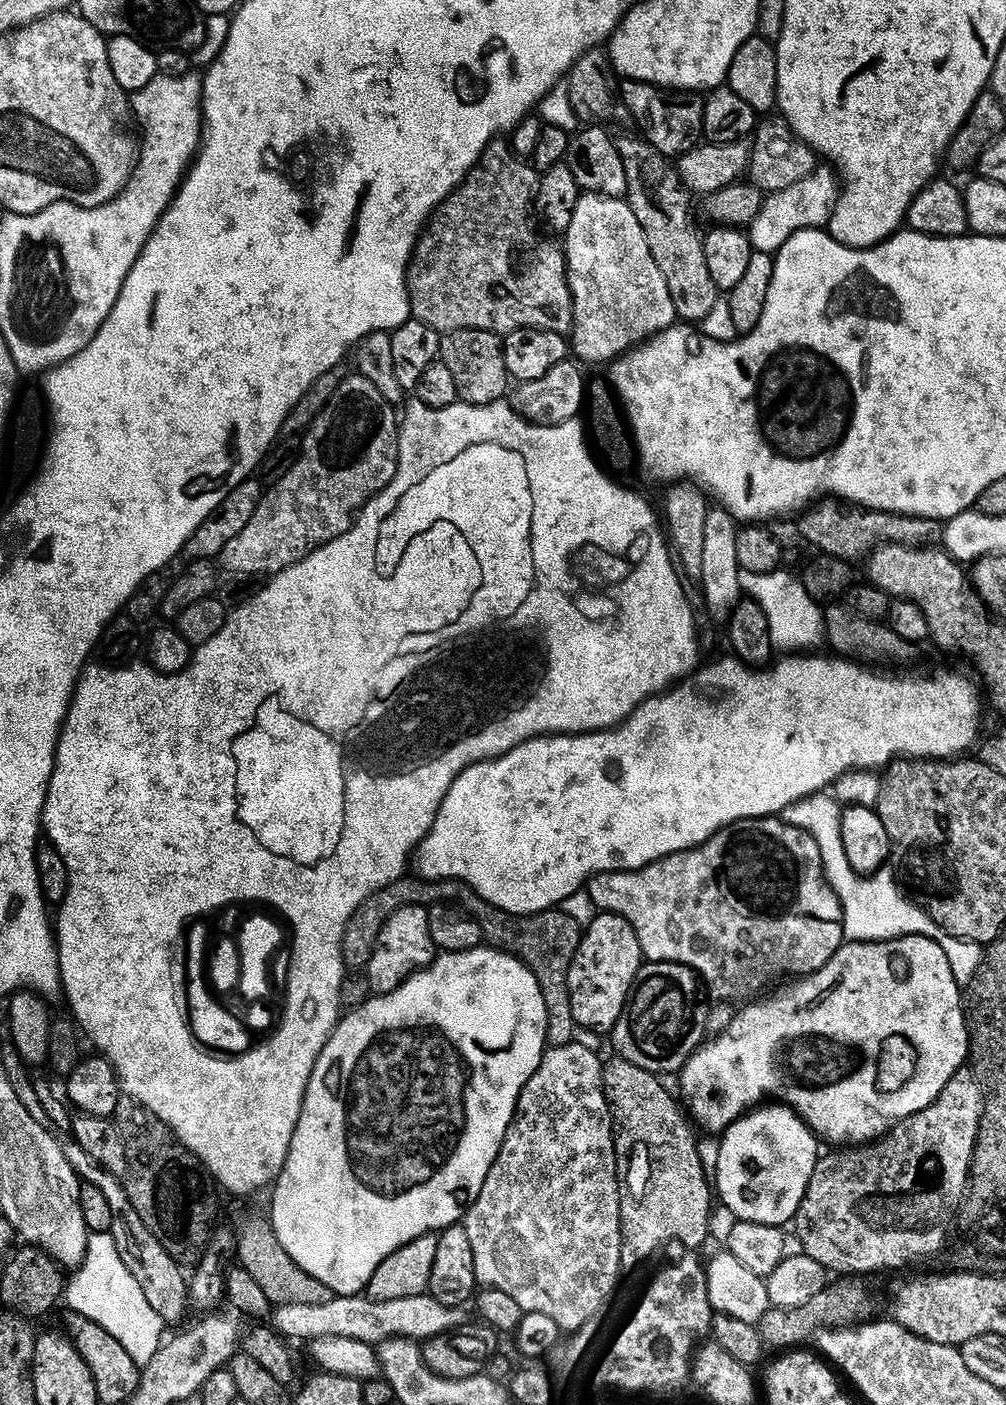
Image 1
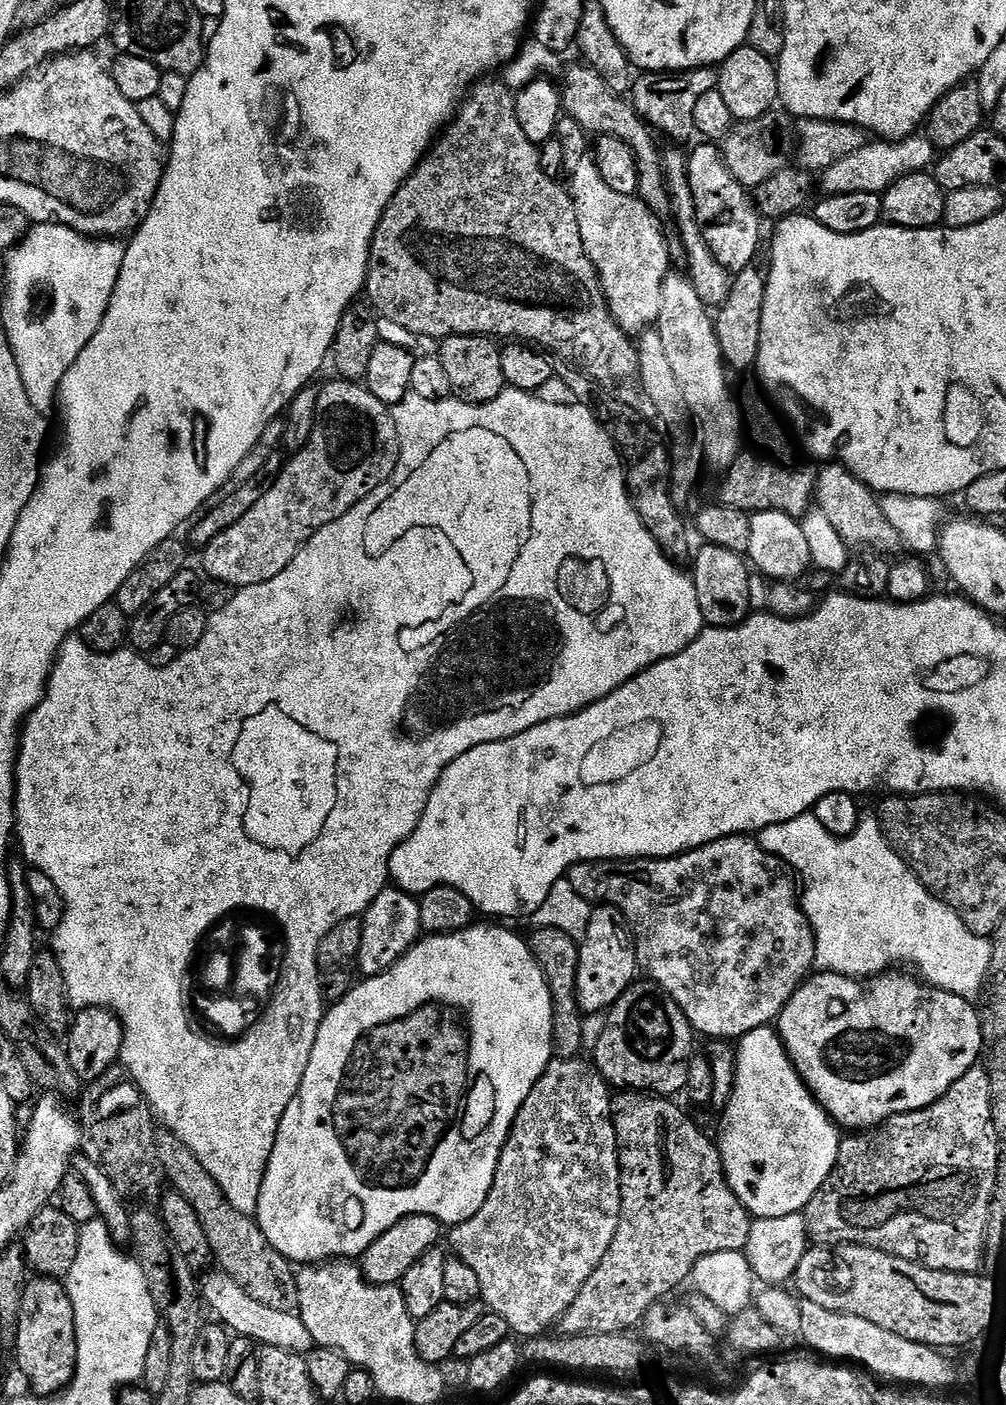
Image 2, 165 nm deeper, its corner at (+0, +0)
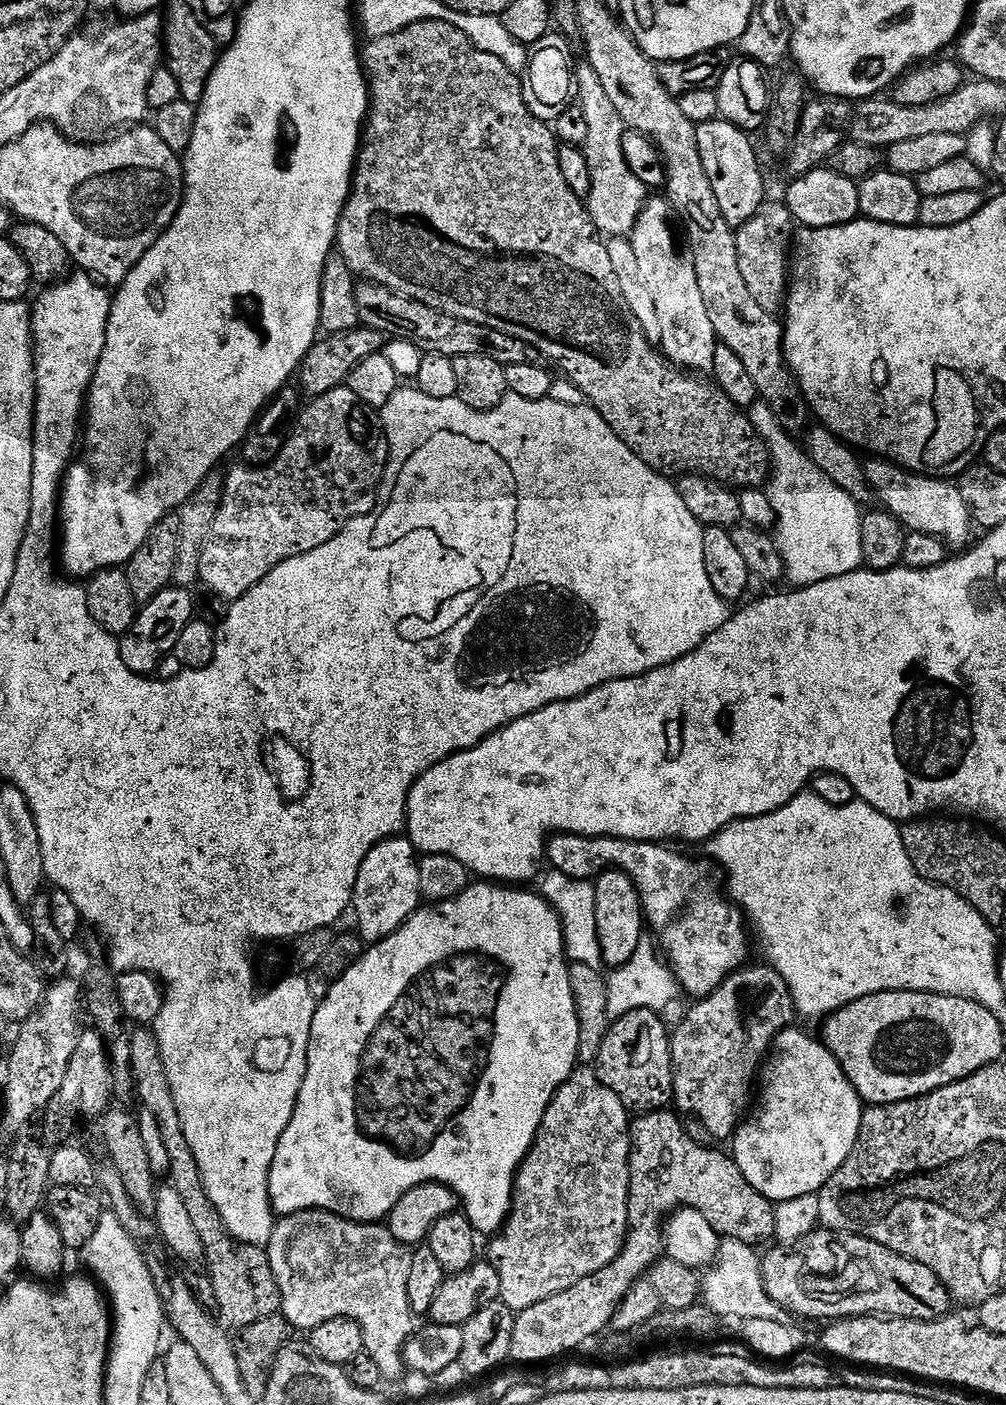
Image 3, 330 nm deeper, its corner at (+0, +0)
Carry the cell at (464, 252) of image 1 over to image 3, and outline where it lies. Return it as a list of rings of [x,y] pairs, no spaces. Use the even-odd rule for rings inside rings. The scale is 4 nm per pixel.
[[[445,20],[414,22],[397,32],[391,32],[385,36],[373,36],[367,42],[369,44],[363,45],[362,48],[362,63],[366,79],[370,85],[370,107],[367,121],[362,129],[360,155],[356,161],[356,170],[352,178],[352,193],[348,195],[344,213],[340,215],[340,225],[336,227],[338,256],[339,259],[346,262],[346,266],[350,266],[352,275],[361,281],[373,280],[376,284],[386,286],[398,294],[406,294],[418,302],[426,302],[426,306],[434,306],[434,310],[442,310],[446,314],[454,314],[454,318],[462,318],[466,322],[478,322],[482,326],[490,326],[494,330],[502,330],[502,334],[514,334],[514,338],[522,338],[522,342],[530,342],[539,350],[541,357],[545,361],[553,360],[564,371],[561,373],[571,380],[574,386],[578,386],[582,390],[585,401],[595,408],[599,416],[608,423],[610,430],[614,430],[614,434],[618,434],[622,438],[622,442],[626,442],[626,446],[630,446],[630,450],[634,450],[634,454],[638,454],[638,458],[642,458],[642,462],[646,462],[646,466],[650,466],[654,471],[661,474],[673,474],[672,472],[676,472],[675,474],[708,476],[711,480],[718,480],[720,483],[729,485],[736,490],[760,488],[767,485],[770,479],[772,458],[768,454],[767,444],[765,444],[750,422],[747,411],[734,402],[730,402],[730,398],[726,398],[724,391],[711,379],[703,380],[705,378],[703,375],[689,374],[685,369],[675,366],[662,351],[658,350],[657,345],[647,340],[642,326],[639,325],[638,318],[631,313],[630,306],[626,304],[626,297],[622,294],[618,275],[614,272],[614,265],[610,262],[610,256],[607,254],[606,243],[597,233],[596,223],[592,221],[592,216],[588,213],[587,203],[581,197],[576,196],[574,190],[570,190],[570,186],[566,186],[566,178],[562,178],[562,169],[558,167],[558,139],[555,131],[547,123],[536,118],[526,106],[521,77],[517,73],[512,72],[510,66],[506,66],[506,62],[502,62],[502,58],[494,58],[494,54],[486,54],[486,50],[478,50],[478,46],[474,46],[474,42],[470,42],[470,38],[466,38],[466,34],[462,34],[462,30],[458,30]]]

